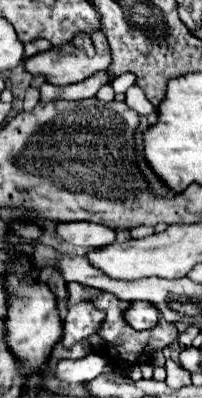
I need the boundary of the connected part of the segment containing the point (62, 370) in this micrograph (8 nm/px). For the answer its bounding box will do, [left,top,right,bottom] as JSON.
[57,354,111,382]

